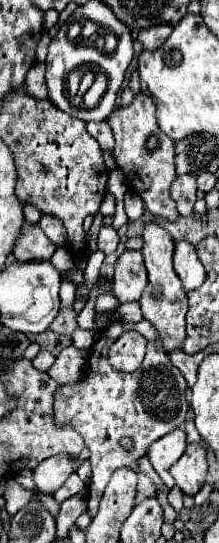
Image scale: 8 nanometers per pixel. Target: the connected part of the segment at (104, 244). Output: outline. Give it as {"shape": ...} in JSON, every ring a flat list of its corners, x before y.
{"shape":[[101,225,99,237,97,237,97,249,103,253,113,253,117,249,119,235,111,225]]}

